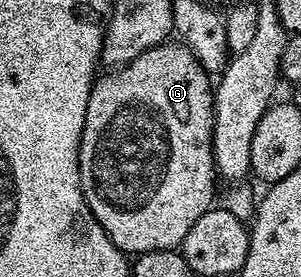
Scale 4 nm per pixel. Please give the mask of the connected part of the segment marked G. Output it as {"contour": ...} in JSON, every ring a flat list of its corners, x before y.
{"contour":[[165,40,159,46,150,48,139,54,134,60,130,60,125,66,117,66,107,71,108,75,97,77,92,84,90,100,86,108,86,124,80,137,80,187,84,193,86,204,90,212,102,224,106,236,117,248,123,250,125,255,139,256,146,252,158,252,159,250,176,250,186,240,186,232,198,224,198,216,213,209,212,197,216,194,216,161,212,155,212,100,214,86,209,75,200,65,195,55,188,47,176,40]]}

